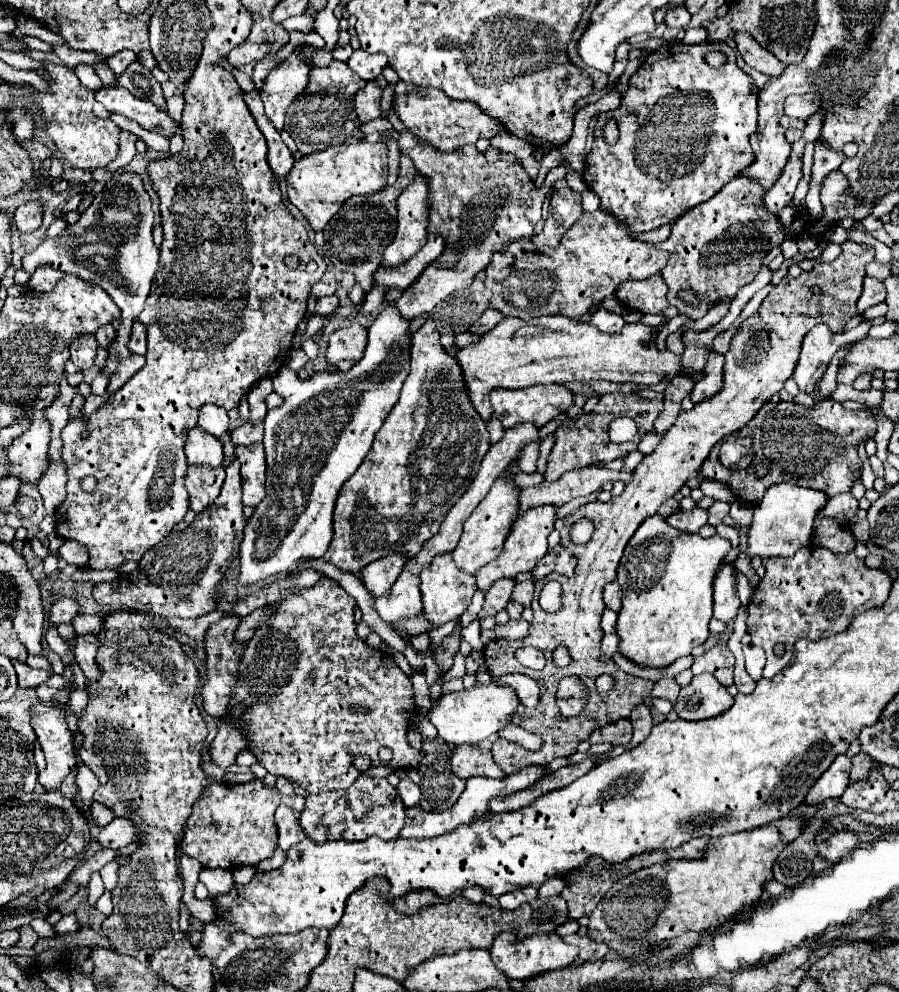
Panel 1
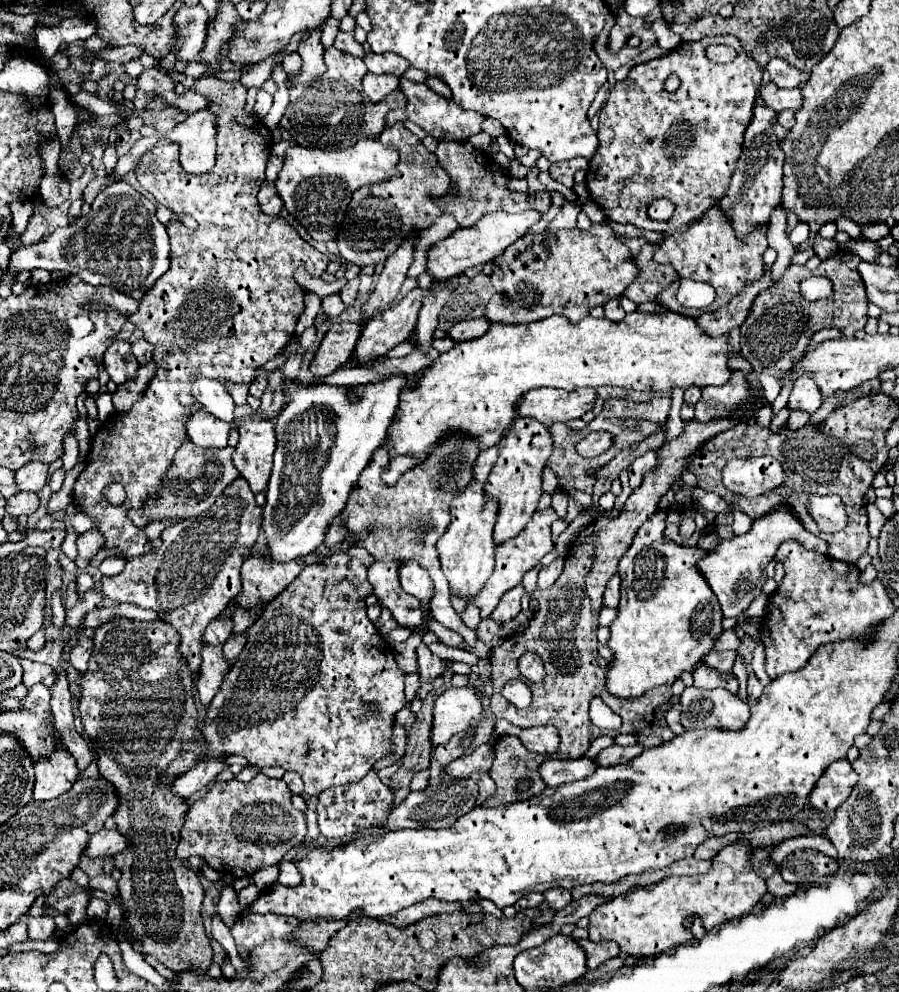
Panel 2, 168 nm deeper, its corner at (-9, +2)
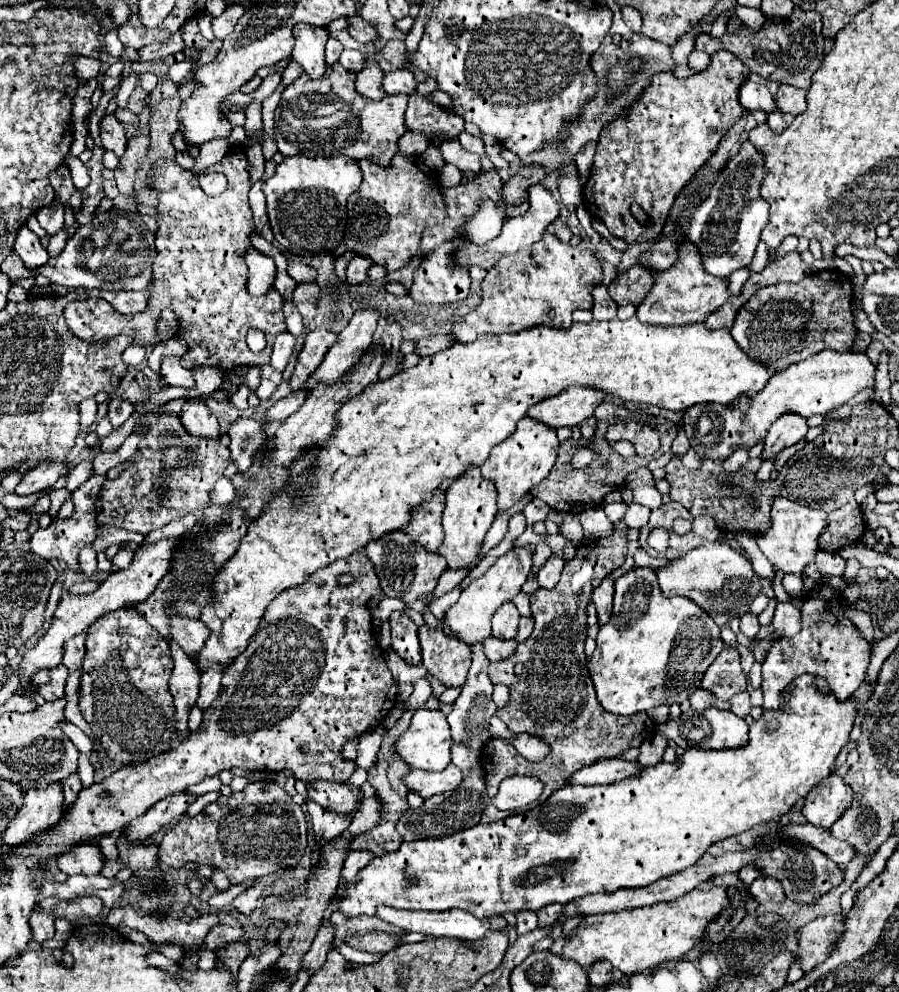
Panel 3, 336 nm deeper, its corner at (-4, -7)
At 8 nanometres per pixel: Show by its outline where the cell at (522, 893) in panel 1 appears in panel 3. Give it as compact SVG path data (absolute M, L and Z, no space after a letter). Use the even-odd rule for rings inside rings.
M517 911L515 917L517 917L517 933L519 935L529 933L529 931L533 931L539 925L537 923L537 915L533 911Z

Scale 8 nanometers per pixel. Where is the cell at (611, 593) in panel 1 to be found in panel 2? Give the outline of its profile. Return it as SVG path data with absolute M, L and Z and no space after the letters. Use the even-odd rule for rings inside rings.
M612 576L604 590L604 606L618 608L618 600L620 600L620 576Z

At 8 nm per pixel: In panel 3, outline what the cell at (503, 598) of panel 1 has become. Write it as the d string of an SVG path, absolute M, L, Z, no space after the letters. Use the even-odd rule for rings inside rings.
M507 601L499 611L493 615L493 637L499 639L513 639L519 625L519 611L515 603Z

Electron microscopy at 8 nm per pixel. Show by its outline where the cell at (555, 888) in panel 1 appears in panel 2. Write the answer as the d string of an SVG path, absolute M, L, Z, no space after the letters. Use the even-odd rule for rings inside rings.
M560 888L546 890L546 892L544 892L544 898L546 898L546 904L548 904L552 910L562 910L568 902L572 902L570 890L560 890Z

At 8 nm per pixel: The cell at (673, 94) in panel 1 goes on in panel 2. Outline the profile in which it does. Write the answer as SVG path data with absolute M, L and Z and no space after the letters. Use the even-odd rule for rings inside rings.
M714 36L702 38L700 42L682 42L668 56L636 64L630 68L628 76L610 92L608 102L600 110L598 128L598 150L590 160L586 174L586 188L590 198L604 208L610 222L632 224L636 228L646 228L654 232L676 232L692 224L702 212L716 206L716 198L728 188L728 178L732 176L732 166L740 156L740 138L744 138L744 126L752 116L756 90L762 84L762 68L740 50L740 42L734 36ZM710 44L732 46L738 56L732 62L716 64L706 58L706 48ZM670 74L680 78L680 88L676 92L664 90L664 82ZM666 198L676 210L668 222L654 222L648 218L646 210L652 200Z

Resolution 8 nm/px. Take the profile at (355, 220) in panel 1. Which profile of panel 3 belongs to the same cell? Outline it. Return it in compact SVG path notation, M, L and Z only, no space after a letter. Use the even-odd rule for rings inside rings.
M395 155L389 167L379 167L369 159L361 159L359 165L363 169L363 183L347 201L347 227L345 227L343 243L349 251L369 257L377 265L383 265L389 275L393 271L399 271L401 267L405 267L417 257L423 229L439 225L447 217L441 187L439 187L439 171L427 167L417 155L413 157Z

